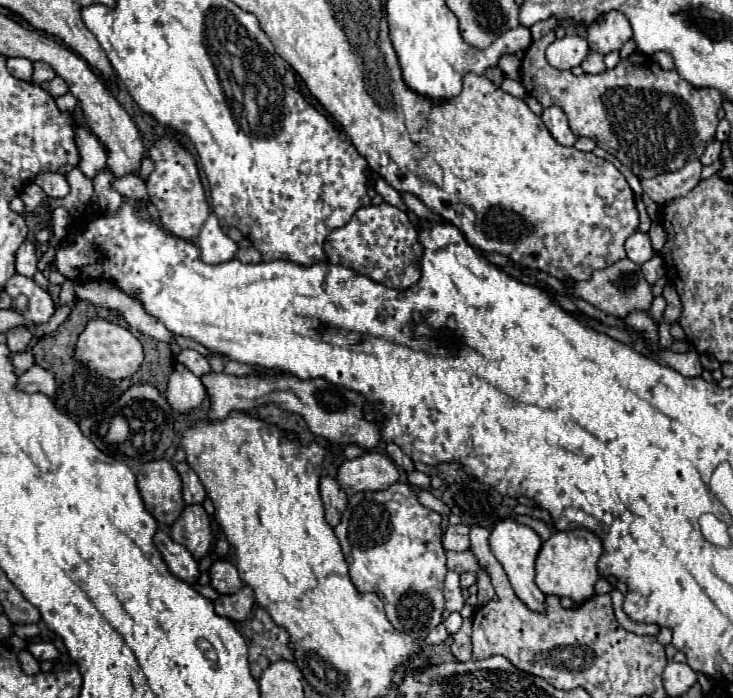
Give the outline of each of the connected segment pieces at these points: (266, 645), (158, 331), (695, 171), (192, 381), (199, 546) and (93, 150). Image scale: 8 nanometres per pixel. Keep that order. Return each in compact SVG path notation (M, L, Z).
M256 606L254 612L240 624L240 630L250 642L250 670L254 678L260 678L260 672L272 662L294 660L294 648L290 646L288 630L278 626L264 608Z
M86 280L86 282L78 282L74 286L76 290L76 298L78 300L86 300L98 308L106 308L106 310L114 310L118 312L128 324L130 328L154 338L154 340L160 340L160 342L166 342L170 344L172 340L178 342L180 348L192 348L196 352L200 352L202 356L212 356L210 350L206 350L202 344L190 340L190 338L184 338L184 336L176 336L172 334L168 328L164 328L164 324L160 324L158 320L152 320L152 316L148 316L140 304L136 300L132 300L128 294L120 292L114 284L110 284L108 280Z
M696 158L676 172L656 174L654 178L640 180L640 184L644 194L648 194L656 204L664 204L668 200L688 194L698 184L700 172L702 172L702 162Z
M176 364L174 372L170 376L170 382L168 382L168 390L166 390L168 404L176 412L188 414L190 410L198 408L204 398L206 398L206 388L200 382L200 378L194 376L182 364Z
M200 504L186 506L180 520L170 528L170 536L178 544L184 544L196 560L202 560L208 554L212 542L210 516Z
M84 126L76 128L76 146L80 152L78 168L84 172L84 176L92 178L100 168L106 166L104 146L98 142L98 138L88 128Z

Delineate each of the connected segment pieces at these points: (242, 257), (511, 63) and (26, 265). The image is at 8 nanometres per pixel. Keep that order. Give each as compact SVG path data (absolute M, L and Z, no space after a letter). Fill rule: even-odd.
M240 248L236 254L236 260L256 264L256 262L260 262L260 252L256 248Z
M502 54L502 56L498 58L498 68L500 68L508 78L514 78L514 80L520 78L520 74L518 74L520 60L518 60L516 56L512 56L512 54Z
M26 240L16 252L16 272L26 278L32 278L36 274L36 262L38 262L38 256L36 256L34 244Z

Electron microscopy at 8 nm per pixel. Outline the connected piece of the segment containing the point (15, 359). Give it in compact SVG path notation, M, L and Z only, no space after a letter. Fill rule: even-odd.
M20 352L20 354L14 354L12 356L12 364L16 368L16 374L24 374L26 370L30 370L34 366L34 356L32 352Z

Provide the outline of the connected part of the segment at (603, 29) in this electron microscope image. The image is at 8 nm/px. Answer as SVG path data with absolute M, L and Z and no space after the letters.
M616 10L604 12L598 22L586 26L588 46L590 46L590 50L600 52L600 54L620 50L622 44L630 36L632 36L632 28L630 28L628 18Z

